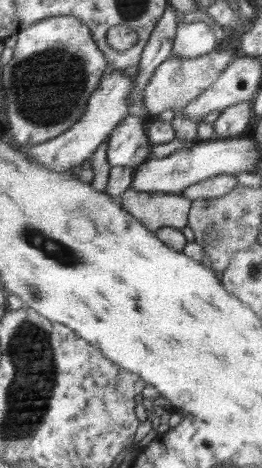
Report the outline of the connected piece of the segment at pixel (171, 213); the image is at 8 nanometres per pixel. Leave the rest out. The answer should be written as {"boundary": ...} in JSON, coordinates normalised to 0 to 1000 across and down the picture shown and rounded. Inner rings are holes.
{"boundary":[[[496,402],[454,429],[584,498],[634,483],[691,489],[714,481],[725,429],[691,415],[531,410]]]}

